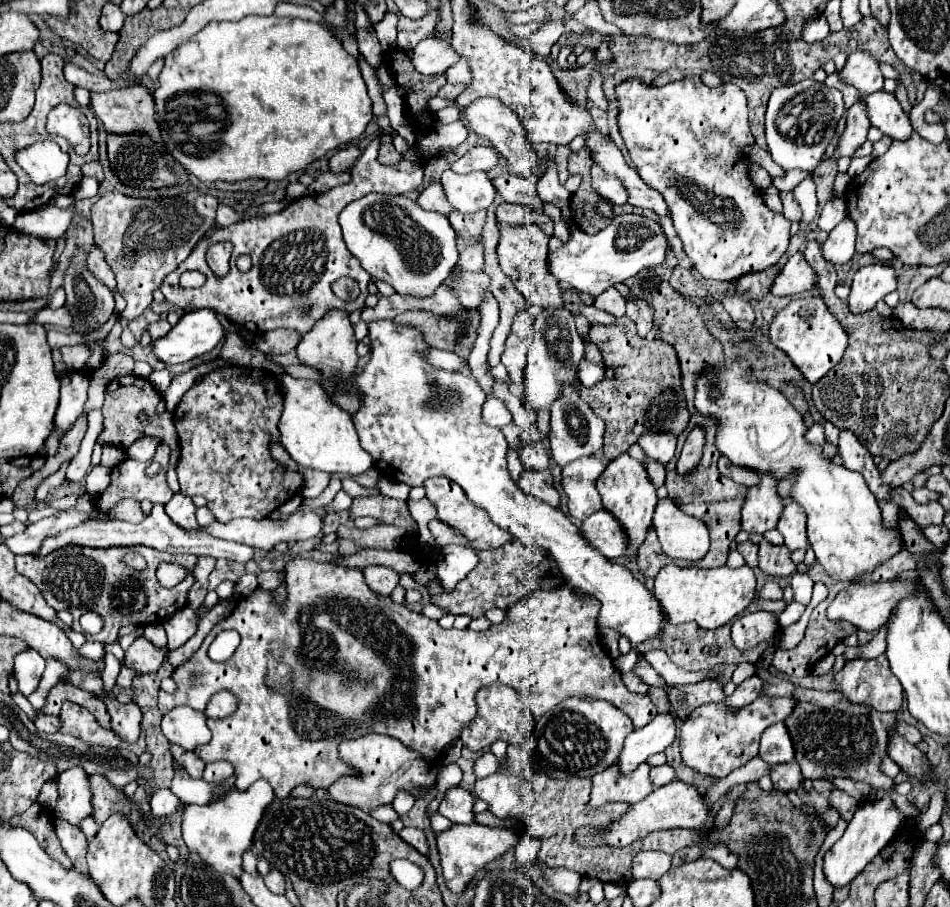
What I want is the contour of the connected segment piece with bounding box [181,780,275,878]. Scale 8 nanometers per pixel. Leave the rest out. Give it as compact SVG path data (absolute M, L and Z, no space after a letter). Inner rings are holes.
M259 780L247 792L233 790L217 802L203 806L185 806L181 824L182 838L191 852L199 852L199 856L207 864L213 864L217 872L225 872L239 878L241 856L245 848L251 848L255 828L259 826L259 820L265 808L273 802L273 798L273 788L265 780Z

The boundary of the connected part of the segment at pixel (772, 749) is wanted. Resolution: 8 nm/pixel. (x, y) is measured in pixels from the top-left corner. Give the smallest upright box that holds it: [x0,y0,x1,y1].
[759,724,793,764]

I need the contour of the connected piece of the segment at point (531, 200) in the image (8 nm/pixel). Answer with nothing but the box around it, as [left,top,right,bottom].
[491,174,543,210]

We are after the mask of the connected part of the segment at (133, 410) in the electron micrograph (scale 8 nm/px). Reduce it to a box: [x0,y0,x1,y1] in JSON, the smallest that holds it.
[97,376,161,448]

